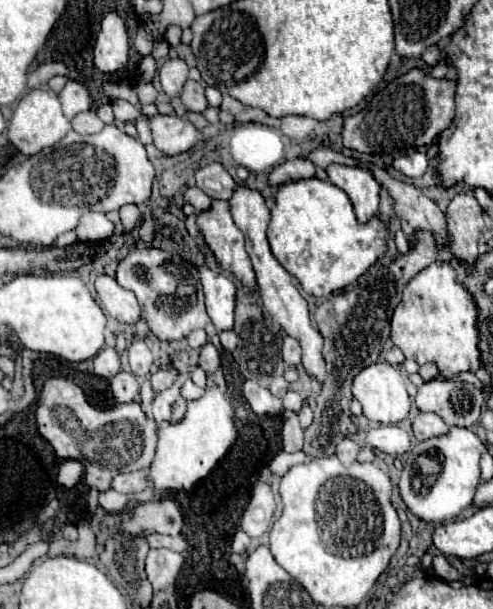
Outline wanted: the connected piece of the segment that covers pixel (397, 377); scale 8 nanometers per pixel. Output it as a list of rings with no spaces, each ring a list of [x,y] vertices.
[[[376,362],[376,364],[364,368],[352,382],[352,394],[362,404],[362,414],[372,422],[400,424],[410,414],[412,404],[410,404],[410,396],[406,392],[404,376],[398,368],[394,368],[386,362]]]

